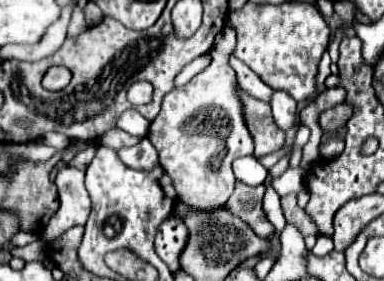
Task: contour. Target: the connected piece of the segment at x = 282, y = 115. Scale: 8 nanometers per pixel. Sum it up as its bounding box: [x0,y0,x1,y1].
[269,91,297,131]

